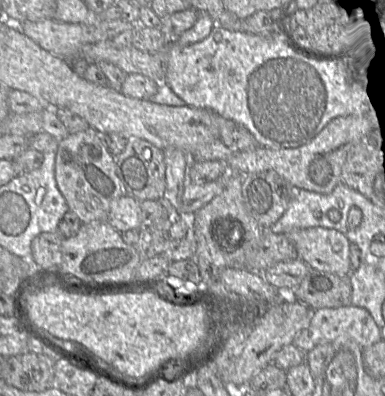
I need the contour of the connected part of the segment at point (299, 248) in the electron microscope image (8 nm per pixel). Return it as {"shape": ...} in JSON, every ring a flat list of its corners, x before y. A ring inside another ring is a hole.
{"shape":[[312,227,292,229,286,237,294,245,298,257,310,268,350,276,350,245,346,235,334,229]]}

